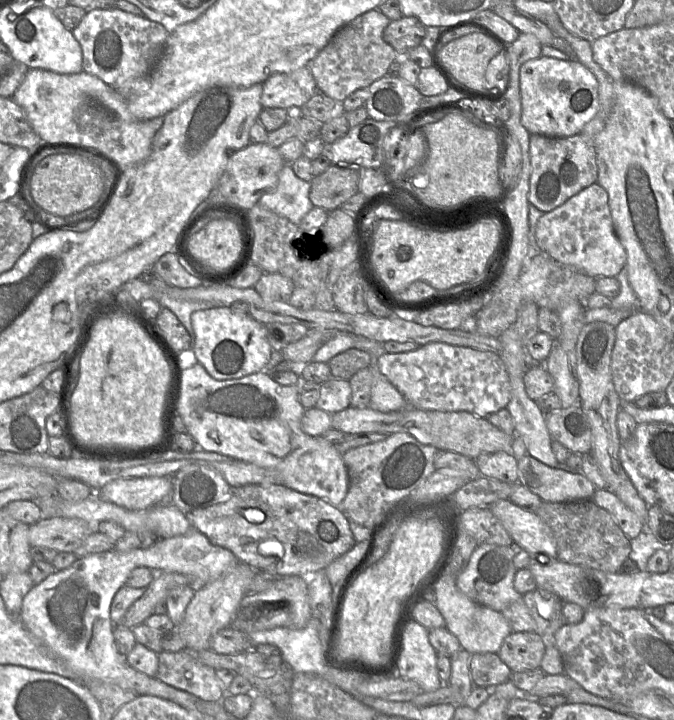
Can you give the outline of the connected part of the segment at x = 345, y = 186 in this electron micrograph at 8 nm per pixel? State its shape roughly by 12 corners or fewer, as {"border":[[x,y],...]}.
{"border":[[331,164],[310,181],[315,207],[333,211],[359,191],[359,169]]}

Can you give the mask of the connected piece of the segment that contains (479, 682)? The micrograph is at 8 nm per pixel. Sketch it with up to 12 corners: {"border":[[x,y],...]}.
{"border":[[497,653],[472,654],[474,686],[493,689],[510,680]]}

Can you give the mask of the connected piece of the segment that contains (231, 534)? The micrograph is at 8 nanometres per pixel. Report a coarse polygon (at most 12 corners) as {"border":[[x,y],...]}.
{"border":[[282,484],[186,513],[239,562],[309,577],[355,544],[347,516]]}

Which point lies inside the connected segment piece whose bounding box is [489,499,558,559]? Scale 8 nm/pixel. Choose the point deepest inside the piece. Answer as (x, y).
(527, 529)

